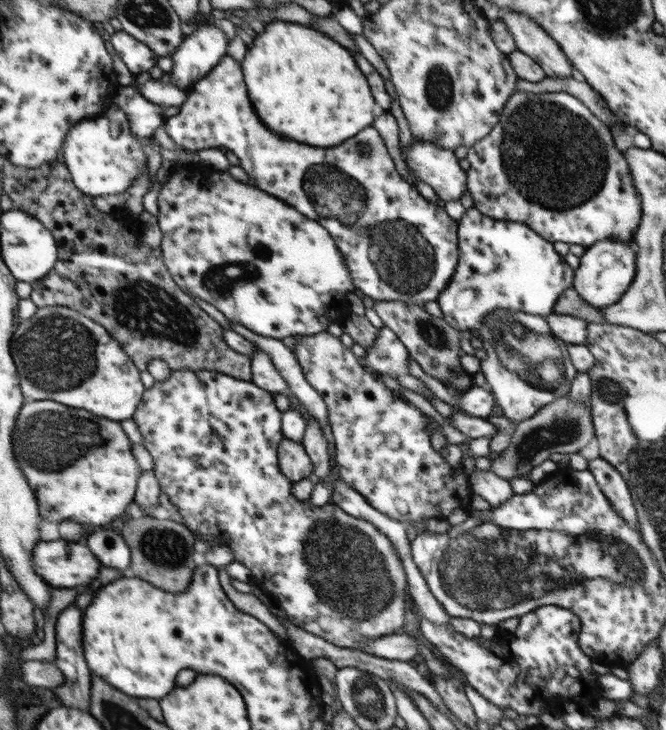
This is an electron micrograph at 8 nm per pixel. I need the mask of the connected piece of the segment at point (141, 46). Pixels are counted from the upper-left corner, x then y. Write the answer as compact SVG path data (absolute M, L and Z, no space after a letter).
M120 31L110 37L111 50L118 53L122 62L134 76L141 72L149 72L156 65L158 56L142 41L136 40L126 32Z

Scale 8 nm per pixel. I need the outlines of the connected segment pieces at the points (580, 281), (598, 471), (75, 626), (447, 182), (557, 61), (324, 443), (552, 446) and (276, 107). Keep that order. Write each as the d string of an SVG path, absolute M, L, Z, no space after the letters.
M614 239L596 242L580 257L572 288L580 295L582 301L586 301L594 309L612 306L621 300L636 276L636 256L638 252L634 240L630 243Z
M602 457L589 460L589 471L618 516L629 528L640 531L638 515L626 479Z
M72 603L58 617L55 626L56 639L56 658L55 665L59 668L63 678L65 678L62 686L56 687L56 694L64 706L72 706L72 708L80 708L80 710L88 710L90 706L90 670L86 666L84 660L84 652L82 652L82 619L83 611Z
M413 138L412 144L405 150L404 160L407 168L411 168L420 180L432 186L439 202L449 208L468 191L467 172L460 167L459 158L454 154L453 149L442 148L431 142L419 141Z
M508 10L504 11L500 18L504 21L508 32L513 36L516 48L533 58L534 62L537 62L546 71L548 77L555 79L558 77L572 77L574 68L564 51L548 33L534 22L534 19L528 17L526 13L516 13Z
M316 417L307 420L307 427L301 440L302 446L311 458L313 472L320 481L326 481L331 471L331 456L328 441L324 436L320 421Z
M567 393L553 400L547 408L538 410L534 416L516 424L510 435L510 444L503 450L499 457L492 460L491 467L489 468L490 472L508 481L512 480L512 478L527 477L532 468L538 466L544 460L548 460L550 454L558 453L571 456L582 450L590 442L590 439L594 438L595 428L588 404L572 400L569 397L569 393Z
M278 20L266 24L264 31L248 45L241 69L255 113L270 130L282 134L282 138L310 146L336 146L374 122L375 100L352 54L334 39L330 40L309 26Z

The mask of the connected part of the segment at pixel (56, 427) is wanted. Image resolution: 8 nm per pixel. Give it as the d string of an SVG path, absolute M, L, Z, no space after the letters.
M47 400L22 405L13 432L13 451L18 466L38 500L41 518L56 525L74 521L91 527L104 526L114 521L130 502L133 504L137 480L143 472L134 458L131 442L120 426L120 421L98 418L86 410Z

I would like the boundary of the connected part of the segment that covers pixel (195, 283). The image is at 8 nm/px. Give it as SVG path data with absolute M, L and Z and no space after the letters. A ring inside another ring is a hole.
M228 171L214 172L214 176L200 182L200 188L208 188L210 196L214 192L218 194L216 204L214 198L208 196L208 202L212 200L212 204L206 204L212 206L208 210L228 210L224 212L226 218L216 218L216 214L206 210L198 214L198 208L192 208L196 206L192 204L192 200L196 202L192 194L196 196L198 188L196 182L188 176L184 180L184 186L176 188L176 180L169 180L159 187L157 221L163 235L163 262L174 282L184 293L192 293L196 298L208 302L227 319L245 326L249 331L281 341L288 336L324 332L331 323L336 322L338 316L342 316L342 312L346 312L346 296L354 293L356 287L346 267L346 259L342 257L340 249L336 247L328 231L318 225L318 222L310 220L293 206L287 205L266 191L234 179ZM186 226L190 228L188 232L200 232L200 236L186 236L182 230Z

